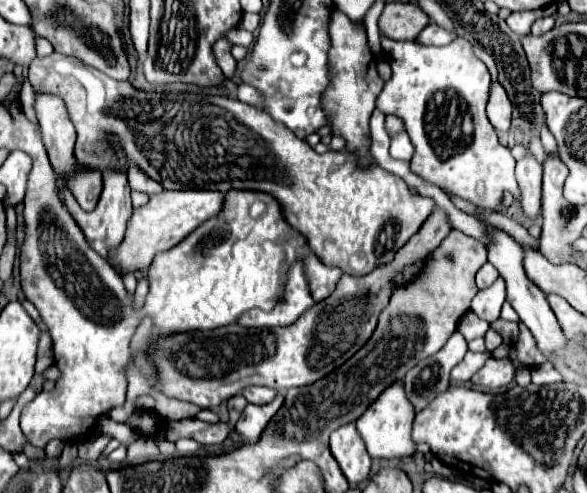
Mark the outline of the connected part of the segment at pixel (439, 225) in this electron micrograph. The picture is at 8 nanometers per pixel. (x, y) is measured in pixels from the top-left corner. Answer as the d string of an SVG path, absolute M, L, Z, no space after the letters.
M436 208L406 246L396 252L390 264L366 276L344 274L332 296L316 302L298 324L286 328L244 328L228 324L226 328L214 328L210 332L178 332L178 336L158 340L158 352L154 352L154 368L158 368L154 388L170 398L186 400L200 408L216 408L230 396L240 394L246 386L268 386L284 392L292 386L316 382L340 368L368 342L382 308L392 296L394 276L398 276L402 268L424 260L448 232L448 218Z

